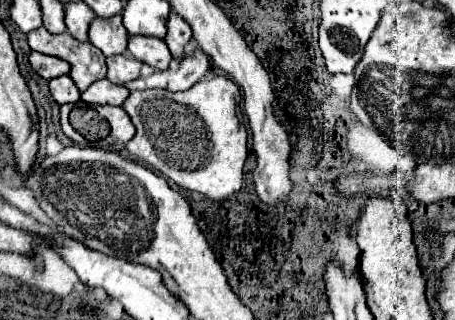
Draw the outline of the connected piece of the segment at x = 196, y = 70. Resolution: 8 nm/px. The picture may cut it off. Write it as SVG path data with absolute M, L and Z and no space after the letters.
M195 49L189 53L183 61L179 61L179 69L165 69L159 73L153 73L151 77L139 77L133 83L127 83L125 87L129 91L143 91L143 89L167 89L167 91L183 91L195 85L205 73L209 71L209 57Z

